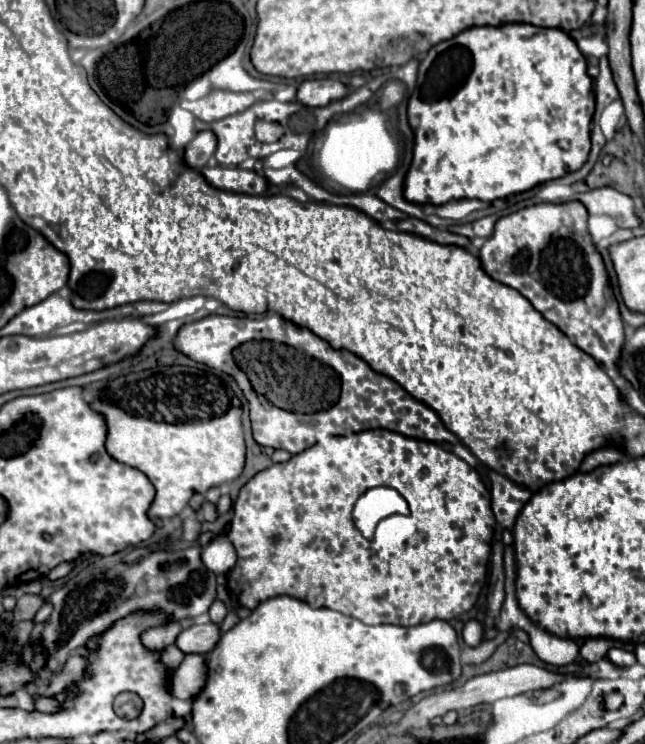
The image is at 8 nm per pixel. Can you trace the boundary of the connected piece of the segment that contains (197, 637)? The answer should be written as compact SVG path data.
M208 623L208 625L190 625L186 627L178 639L176 645L184 653L198 653L198 655L208 655L220 641L220 625Z

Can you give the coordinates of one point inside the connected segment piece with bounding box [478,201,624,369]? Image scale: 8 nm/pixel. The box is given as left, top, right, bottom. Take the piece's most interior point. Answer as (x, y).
(545, 251)

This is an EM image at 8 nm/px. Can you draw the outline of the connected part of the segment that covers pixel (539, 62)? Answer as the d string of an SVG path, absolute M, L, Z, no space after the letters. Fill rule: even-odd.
M508 23L500 27L472 27L456 37L434 45L426 57L420 61L418 83L408 101L408 123L416 135L414 143L414 161L406 175L404 195L410 203L420 205L442 205L452 199L480 199L480 201L496 201L512 193L528 191L540 183L564 177L570 171L576 171L584 165L590 153L590 121L594 113L594 85L588 75L588 65L584 55L580 53L576 41L562 29L544 29L528 23Z

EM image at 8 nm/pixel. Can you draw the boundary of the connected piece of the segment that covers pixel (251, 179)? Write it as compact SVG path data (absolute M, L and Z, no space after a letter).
M204 167L202 175L206 181L218 189L234 191L234 193L248 193L248 195L262 195L268 189L268 181L264 175L240 167Z

